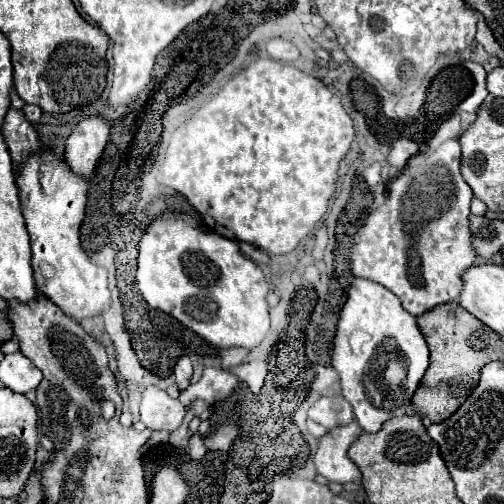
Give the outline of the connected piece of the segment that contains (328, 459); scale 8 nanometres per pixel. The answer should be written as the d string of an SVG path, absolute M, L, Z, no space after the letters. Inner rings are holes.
M348 424L344 428L332 428L324 438L318 440L318 452L314 456L314 464L318 472L330 482L346 484L346 482L362 482L362 472L348 458L348 448L362 434L360 424Z

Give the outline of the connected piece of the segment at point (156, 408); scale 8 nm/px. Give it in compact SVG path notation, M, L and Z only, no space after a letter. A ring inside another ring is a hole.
M148 386L142 390L140 420L144 422L146 428L172 432L172 426L180 426L184 414L186 410L180 404L180 400L170 398L158 386Z

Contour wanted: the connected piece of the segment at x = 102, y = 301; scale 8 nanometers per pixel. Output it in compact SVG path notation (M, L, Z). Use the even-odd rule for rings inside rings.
M46 148L46 154L28 158L28 164L20 168L16 184L20 188L22 214L32 244L32 268L36 288L76 322L104 314L112 304L106 270L92 264L80 244L80 224L84 220L88 182L80 176L74 176L64 160L58 160L54 152ZM40 262L48 262L50 266L54 266L56 274L52 280L42 278L38 268Z

